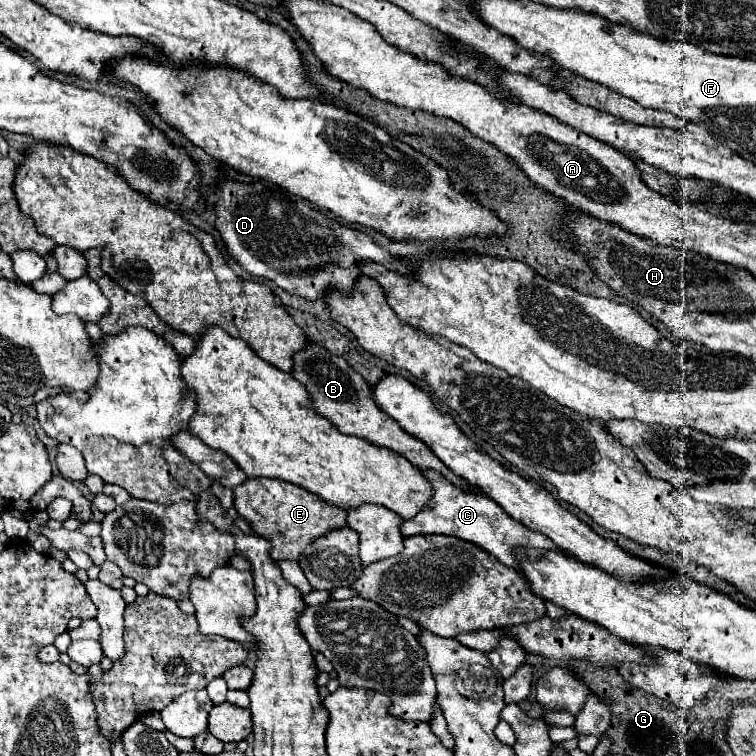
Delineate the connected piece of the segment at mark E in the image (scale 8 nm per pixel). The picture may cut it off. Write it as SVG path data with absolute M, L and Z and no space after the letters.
M248 478L234 490L234 506L238 514L250 522L256 534L272 540L270 556L274 560L298 562L304 548L310 546L316 538L346 526L346 512L342 508L324 502L302 486L280 480Z

